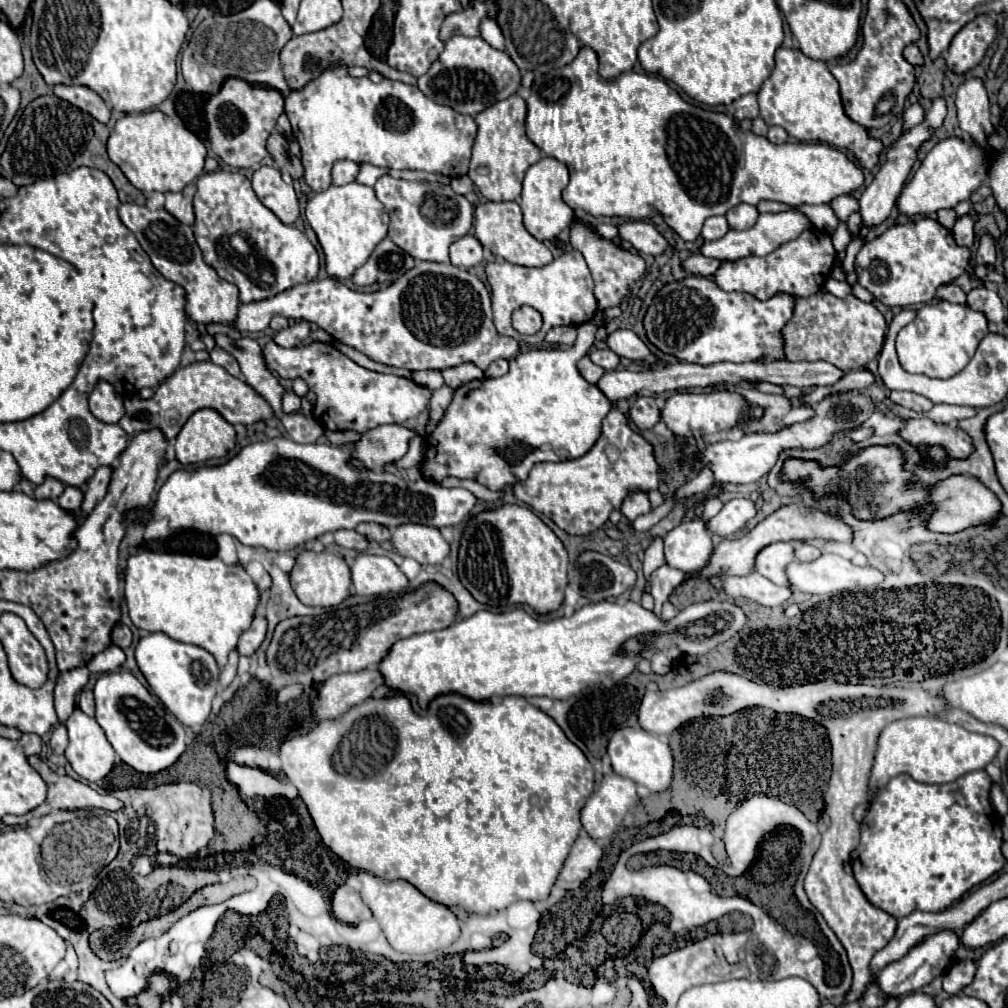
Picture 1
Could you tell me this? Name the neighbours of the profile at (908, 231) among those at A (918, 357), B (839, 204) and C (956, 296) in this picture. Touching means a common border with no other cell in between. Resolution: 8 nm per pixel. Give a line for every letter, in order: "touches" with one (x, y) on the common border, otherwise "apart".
A: touches (926, 303)
B: apart
C: touches (939, 287)

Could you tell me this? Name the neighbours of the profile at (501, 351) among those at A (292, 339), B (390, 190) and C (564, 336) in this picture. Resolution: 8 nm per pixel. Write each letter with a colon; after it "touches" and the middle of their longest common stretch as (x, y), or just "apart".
A: touches (302, 320)
B: touches (432, 261)
C: apart

